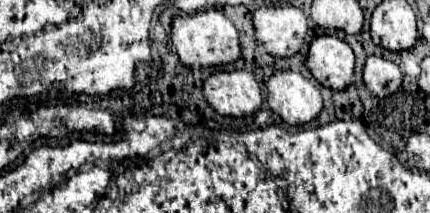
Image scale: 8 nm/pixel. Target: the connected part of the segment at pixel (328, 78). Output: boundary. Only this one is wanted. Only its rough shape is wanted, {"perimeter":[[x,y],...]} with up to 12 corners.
{"perimeter":[[345,41],[311,43],[307,67],[323,87],[353,83],[355,55]]}

